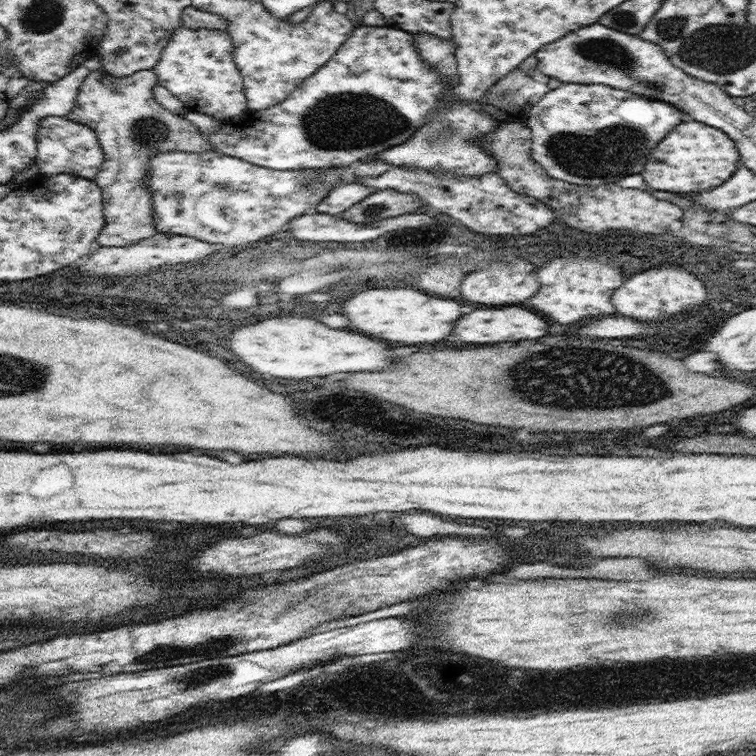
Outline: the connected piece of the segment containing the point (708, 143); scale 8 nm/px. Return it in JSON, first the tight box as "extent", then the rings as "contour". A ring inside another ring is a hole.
{"extent":[642,118,741,194],"contour":[[[687,118],[668,132],[668,135],[650,151],[642,176],[644,182],[656,190],[696,194],[710,190],[718,184],[724,184],[732,177],[739,164],[741,164],[740,152],[725,132]]]}

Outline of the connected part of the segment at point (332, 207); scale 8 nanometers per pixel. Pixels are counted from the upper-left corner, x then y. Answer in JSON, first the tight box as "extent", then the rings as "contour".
{"extent":[313,181,375,216],"contour":[[[341,181],[334,185],[319,203],[316,204],[313,211],[330,214],[335,216],[342,214],[352,205],[364,200],[370,196],[375,190],[362,183]]]}

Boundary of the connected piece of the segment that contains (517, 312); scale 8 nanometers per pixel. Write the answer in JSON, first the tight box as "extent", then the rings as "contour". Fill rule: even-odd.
{"extent":[452,306,546,344],"contour":[[[522,306],[472,310],[470,314],[460,316],[460,320],[456,320],[452,330],[452,336],[458,342],[466,342],[466,344],[488,344],[488,342],[506,342],[506,340],[522,340],[522,338],[536,340],[542,338],[544,334],[546,334],[546,322],[534,312],[524,310]]]}

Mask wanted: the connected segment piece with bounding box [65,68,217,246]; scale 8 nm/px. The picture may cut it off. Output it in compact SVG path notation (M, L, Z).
M102 68L90 71L79 86L74 108L65 116L92 128L103 150L104 162L95 183L102 191L106 224L98 235L97 246L138 243L158 233L150 195L152 155L174 150L197 153L217 150L190 120L170 112L154 99L152 88L156 84L158 73L154 69L123 77L112 76Z

